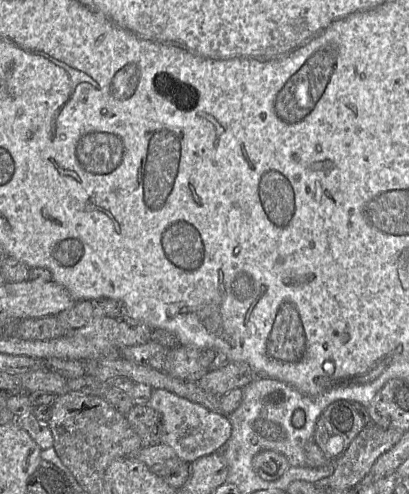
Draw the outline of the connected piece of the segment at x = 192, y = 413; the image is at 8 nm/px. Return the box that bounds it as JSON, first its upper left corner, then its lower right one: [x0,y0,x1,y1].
[148,389,232,463]

